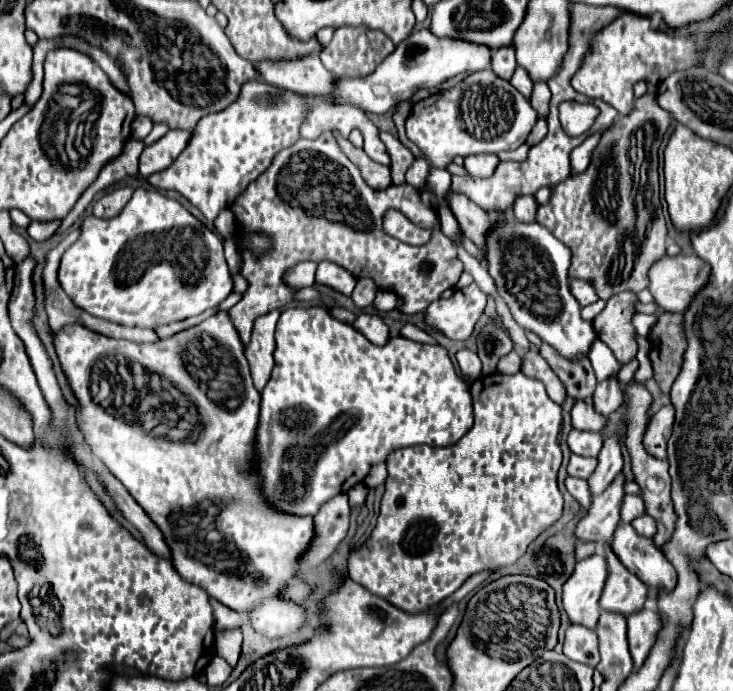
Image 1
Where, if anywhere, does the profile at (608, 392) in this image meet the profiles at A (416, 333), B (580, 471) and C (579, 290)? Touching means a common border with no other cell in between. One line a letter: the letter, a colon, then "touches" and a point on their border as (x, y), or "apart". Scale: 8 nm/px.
A: apart
B: apart
C: apart

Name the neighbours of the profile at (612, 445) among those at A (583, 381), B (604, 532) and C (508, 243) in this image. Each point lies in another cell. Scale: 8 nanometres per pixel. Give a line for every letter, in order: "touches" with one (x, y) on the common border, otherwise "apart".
A: apart
B: touches (607, 485)
C: apart

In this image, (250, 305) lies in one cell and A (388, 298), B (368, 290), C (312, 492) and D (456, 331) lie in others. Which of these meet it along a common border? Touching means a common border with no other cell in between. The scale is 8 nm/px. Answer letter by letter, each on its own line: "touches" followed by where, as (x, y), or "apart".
A: touches (388, 290)
B: touches (370, 279)
C: touches (288, 305)
D: touches (431, 303)

